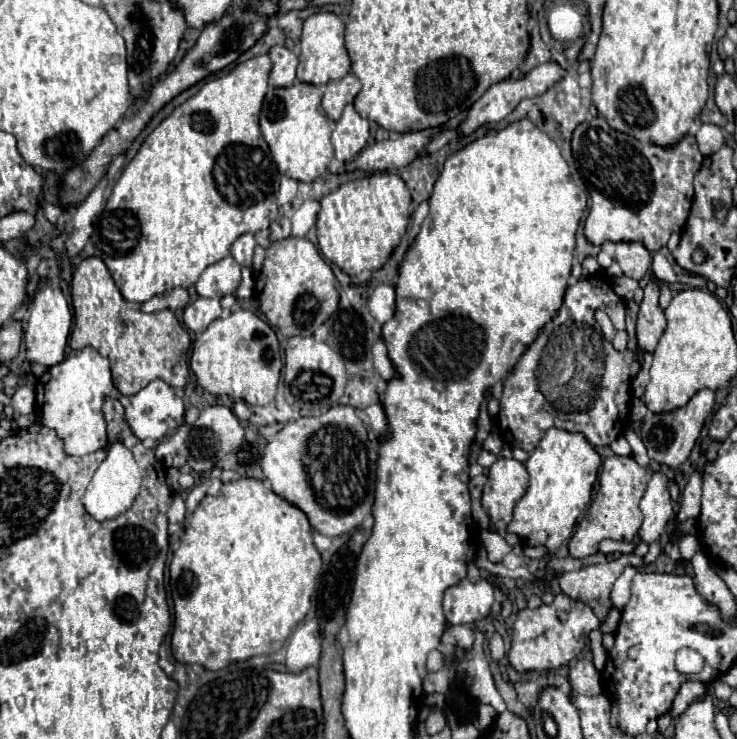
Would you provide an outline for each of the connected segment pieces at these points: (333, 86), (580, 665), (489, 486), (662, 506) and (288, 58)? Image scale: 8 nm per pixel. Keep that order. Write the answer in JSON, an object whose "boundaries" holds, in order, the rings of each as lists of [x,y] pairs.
{"boundaries":[[[[352,74],[332,80],[324,86],[324,98],[322,98],[322,108],[330,120],[338,120],[342,116],[342,110],[346,104],[352,104],[356,94],[360,92],[360,80]]],[[[580,658],[572,668],[570,668],[570,684],[572,690],[578,694],[600,694],[600,674],[594,668],[594,664],[586,658]]],[[[498,458],[488,468],[488,482],[482,490],[482,508],[496,526],[496,532],[508,540],[510,546],[518,544],[518,536],[508,532],[512,510],[528,488],[528,472],[522,462],[514,458]]],[[[654,472],[646,484],[646,492],[640,500],[640,510],[644,522],[640,528],[640,538],[644,542],[654,542],[666,532],[667,524],[674,515],[672,500],[668,494],[668,478],[664,472]]],[[[274,46],[270,50],[270,60],[274,64],[268,84],[272,88],[288,88],[296,82],[296,66],[298,66],[298,58],[292,50],[284,48],[284,46]]]]}

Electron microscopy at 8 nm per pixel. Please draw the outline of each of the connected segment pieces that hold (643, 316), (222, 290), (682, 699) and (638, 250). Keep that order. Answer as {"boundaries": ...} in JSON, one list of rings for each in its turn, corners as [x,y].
{"boundaries":[[[[650,280],[644,288],[644,300],[636,318],[636,340],[642,352],[654,352],[666,326],[664,312],[658,308],[658,282]]],[[[232,256],[208,266],[196,282],[196,290],[204,298],[220,298],[234,294],[240,284],[240,266]]],[[[686,682],[682,688],[680,688],[680,694],[676,696],[674,704],[672,704],[672,718],[678,718],[680,714],[686,712],[686,708],[694,702],[698,702],[700,698],[704,698],[708,692],[708,686],[702,684],[702,682]]],[[[618,242],[616,244],[616,262],[620,264],[624,276],[632,280],[640,280],[652,264],[652,254],[644,250],[644,246],[634,242]]]]}

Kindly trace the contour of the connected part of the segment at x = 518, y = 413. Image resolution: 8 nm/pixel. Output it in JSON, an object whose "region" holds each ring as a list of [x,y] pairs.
{"region":[[[580,280],[566,290],[564,304],[520,356],[508,378],[504,380],[504,392],[500,398],[500,428],[507,442],[516,448],[530,452],[530,444],[544,436],[548,428],[560,428],[568,432],[580,432],[592,446],[606,446],[618,438],[616,420],[620,410],[630,400],[630,380],[636,372],[634,356],[626,356],[614,364],[608,372],[608,384],[604,384],[604,360],[606,354],[614,354],[604,340],[600,326],[594,320],[594,312],[608,312],[616,328],[624,328],[624,302],[612,290]]]}

